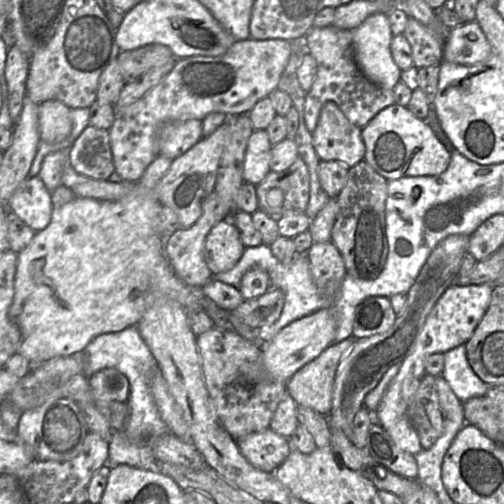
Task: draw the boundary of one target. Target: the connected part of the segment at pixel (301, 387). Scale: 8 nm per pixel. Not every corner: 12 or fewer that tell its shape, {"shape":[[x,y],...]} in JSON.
{"shape":[[355,340],[331,344],[287,381],[297,406],[329,415],[338,365]]}

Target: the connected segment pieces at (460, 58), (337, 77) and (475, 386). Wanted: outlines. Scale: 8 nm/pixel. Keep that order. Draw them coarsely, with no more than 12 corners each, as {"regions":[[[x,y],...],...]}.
{"regions":[[[472,21],[450,31],[443,59],[474,65],[491,45]],[[313,27],[303,41],[317,63],[305,124],[336,103],[361,129],[394,103],[392,89],[359,69],[352,31]],[[466,344],[444,353],[441,376],[463,403],[491,388],[469,365]]]}

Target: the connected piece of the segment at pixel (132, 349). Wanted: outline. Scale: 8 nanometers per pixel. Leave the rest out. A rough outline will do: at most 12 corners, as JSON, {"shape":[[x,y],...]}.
{"shape":[[136,326],[93,338],[82,375],[115,368],[129,413],[108,442],[108,464],[159,472],[170,433],[150,382],[158,363]]}

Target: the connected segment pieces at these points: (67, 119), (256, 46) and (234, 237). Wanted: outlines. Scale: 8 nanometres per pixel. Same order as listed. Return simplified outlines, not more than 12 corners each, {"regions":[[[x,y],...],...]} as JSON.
{"regions":[[[57,100],[38,105],[40,140],[65,140],[71,109]],[[293,42],[180,58],[115,111],[115,175],[138,181],[166,121],[248,114],[278,89]],[[230,220],[216,223],[204,243],[213,274],[232,269],[244,249]]]}

